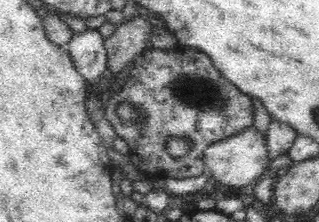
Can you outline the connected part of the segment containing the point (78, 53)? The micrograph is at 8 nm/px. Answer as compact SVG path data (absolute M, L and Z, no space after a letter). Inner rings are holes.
M87 28L80 33L73 33L68 52L74 61L78 73L86 80L86 85L96 85L107 68L105 39L96 28Z

